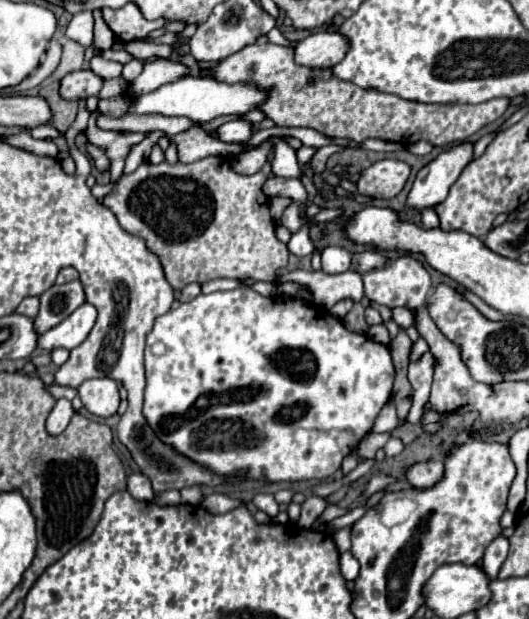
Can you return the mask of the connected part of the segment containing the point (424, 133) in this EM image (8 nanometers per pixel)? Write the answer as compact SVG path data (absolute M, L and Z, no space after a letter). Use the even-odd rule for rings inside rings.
M261 35L255 43L229 55L215 67L203 69L201 77L223 79L223 83L259 83L259 87L271 87L271 95L267 95L267 103L263 103L259 111L263 111L267 119L275 121L275 125L311 127L325 135L345 137L359 143L369 137L405 145L425 139L431 145L441 147L453 141L465 141L481 127L499 119L509 107L509 99L491 99L479 105L407 103L407 99L399 99L397 95L363 91L363 87L355 87L355 83L343 83L343 79L327 75L331 69L311 71L311 67L299 67L299 63L293 61L293 51L293 47L273 45L267 35ZM311 75L319 75L319 79L315 79L315 83L307 83Z

